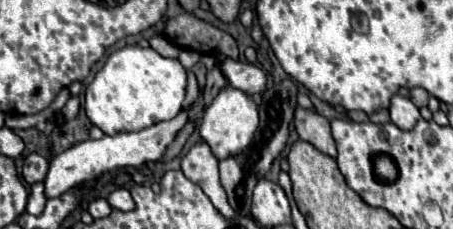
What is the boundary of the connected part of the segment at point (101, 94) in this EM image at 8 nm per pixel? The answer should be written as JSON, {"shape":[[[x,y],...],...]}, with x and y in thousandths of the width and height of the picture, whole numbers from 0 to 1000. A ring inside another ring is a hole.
{"shape":[[[280,197],[249,223],[227,301],[188,397],[188,485],[205,546],[232,590],[258,590],[272,572],[311,572],[347,528],[373,528],[391,511],[404,467],[413,380],[413,310],[386,249],[360,249],[333,205]]]}

